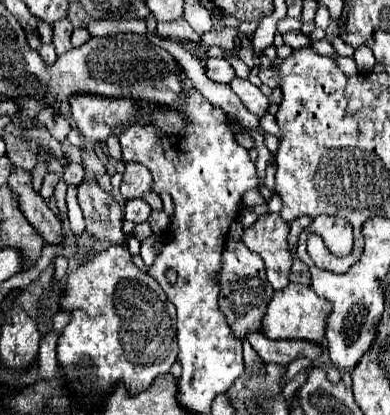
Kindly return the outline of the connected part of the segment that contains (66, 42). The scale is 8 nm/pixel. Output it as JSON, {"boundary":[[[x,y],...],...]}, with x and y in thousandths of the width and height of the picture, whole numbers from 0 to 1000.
{"boundary":[[[149,46],[133,55],[133,70],[138,70],[138,108],[144,108],[144,123],[149,133],[169,128],[185,118],[185,104],[179,104],[179,80],[185,80],[185,55],[174,46]]]}

